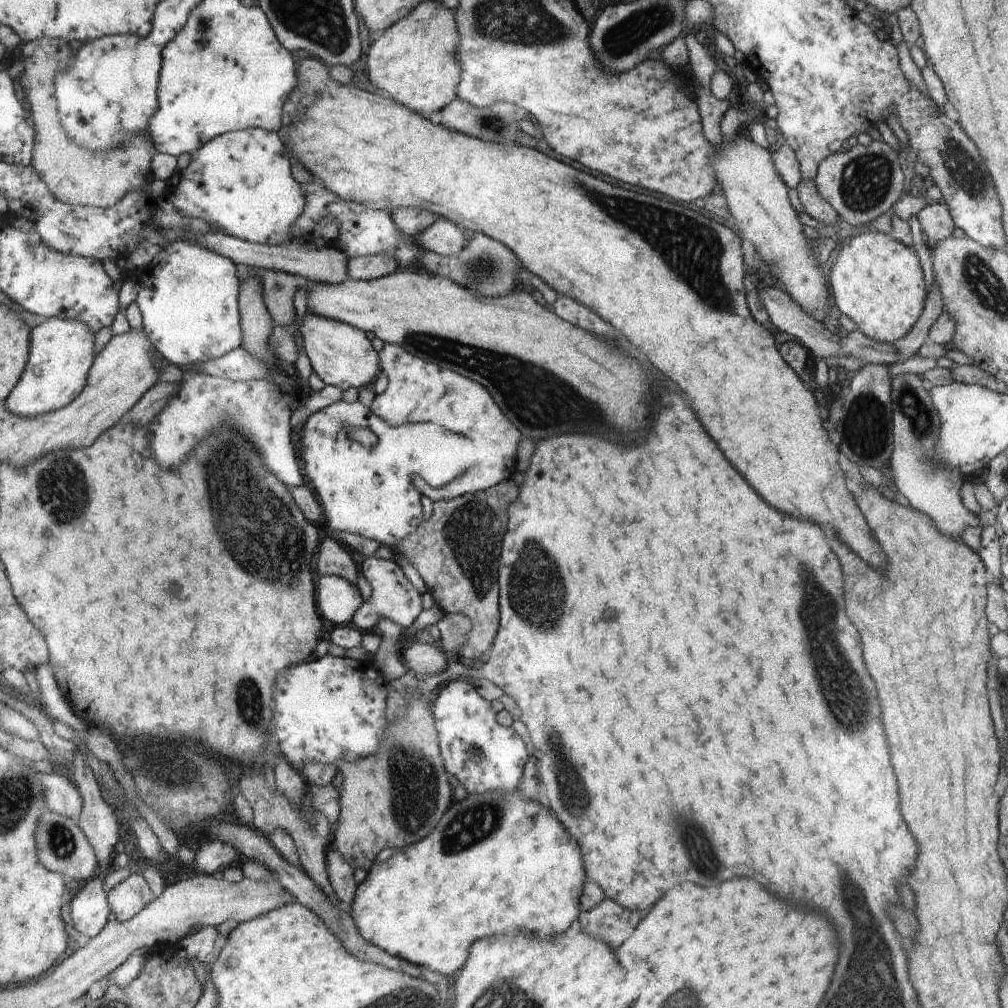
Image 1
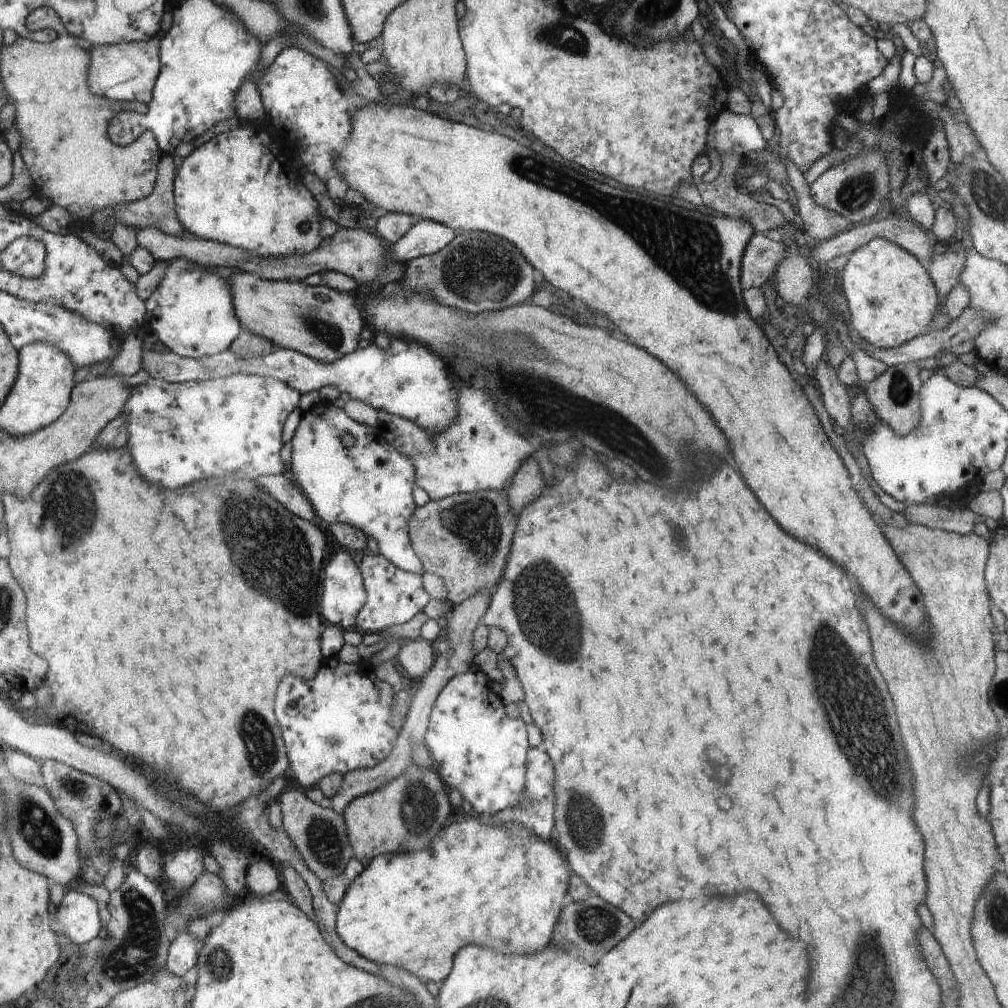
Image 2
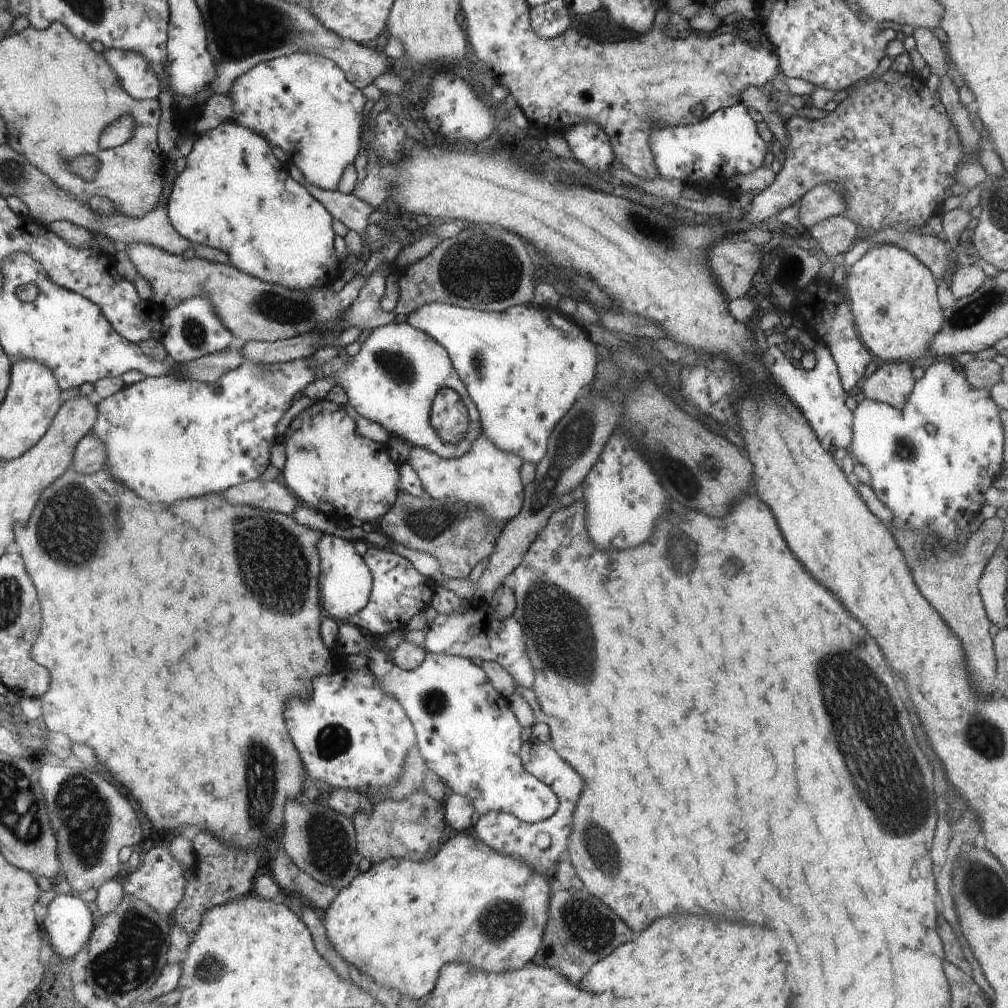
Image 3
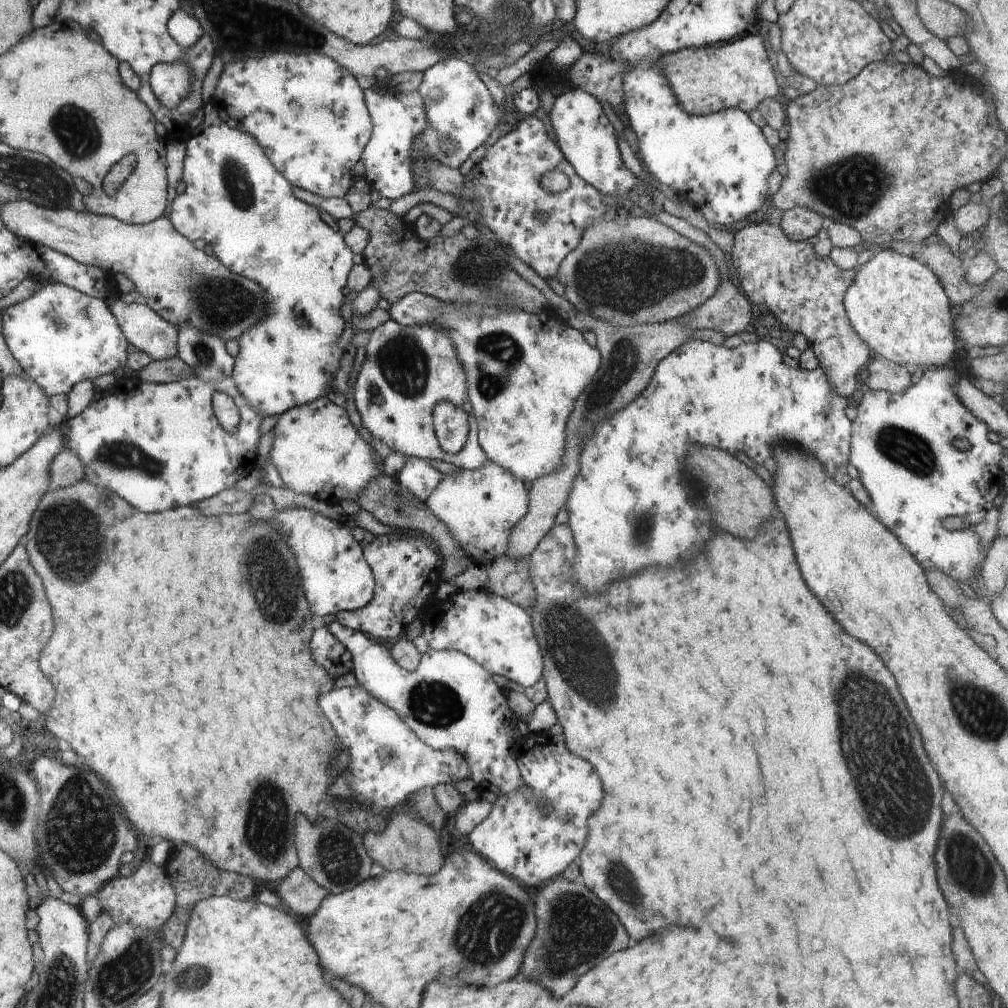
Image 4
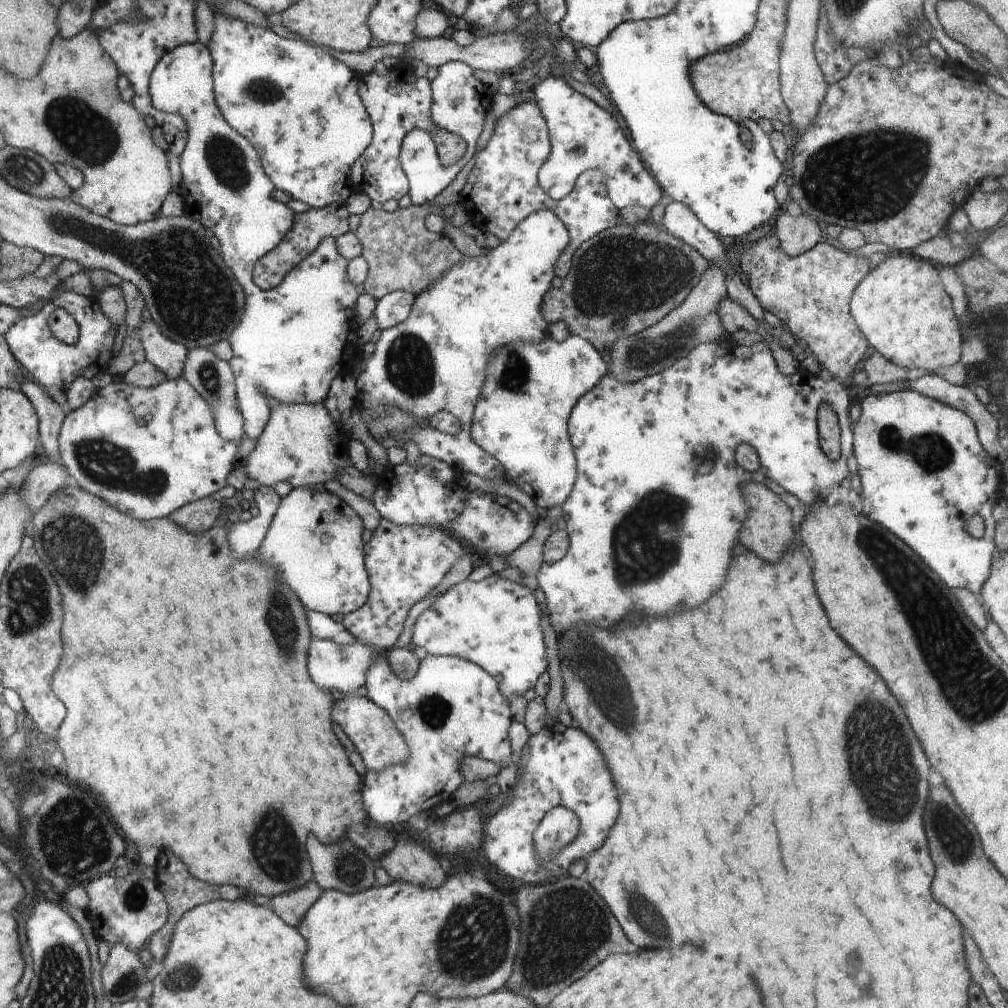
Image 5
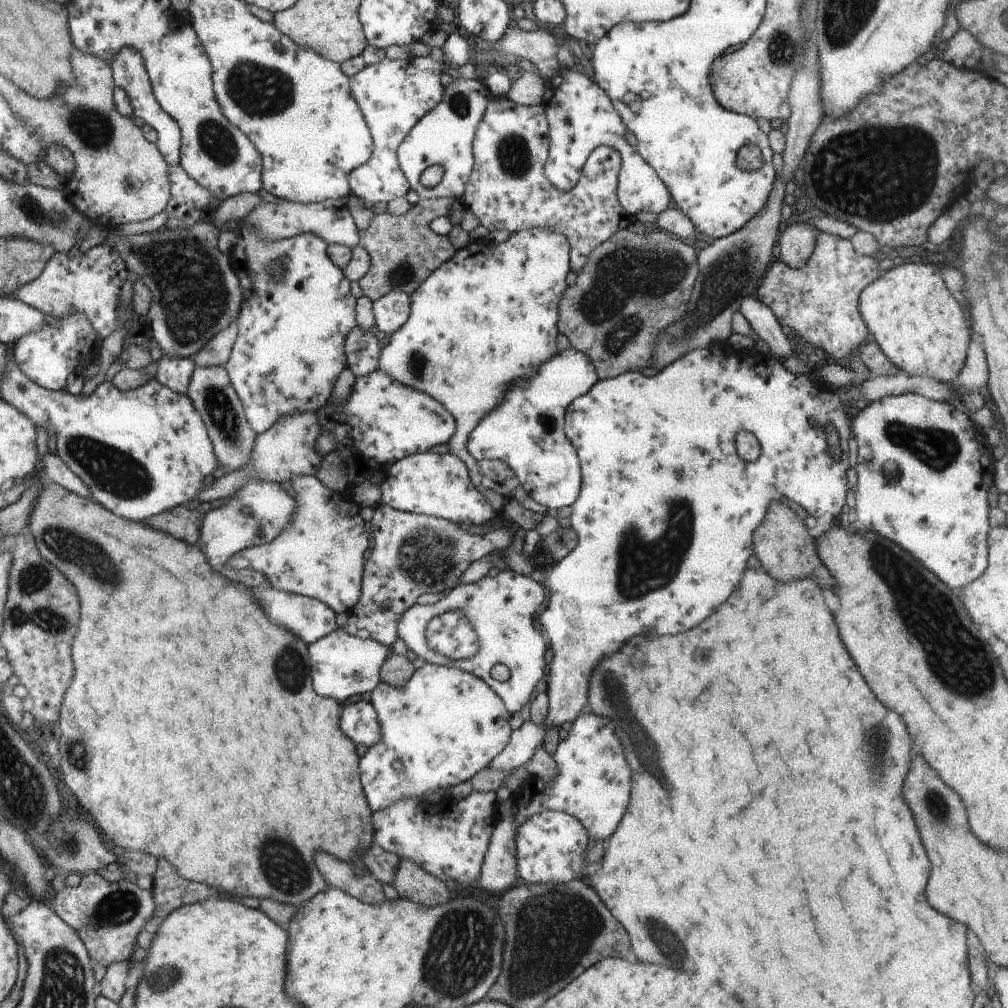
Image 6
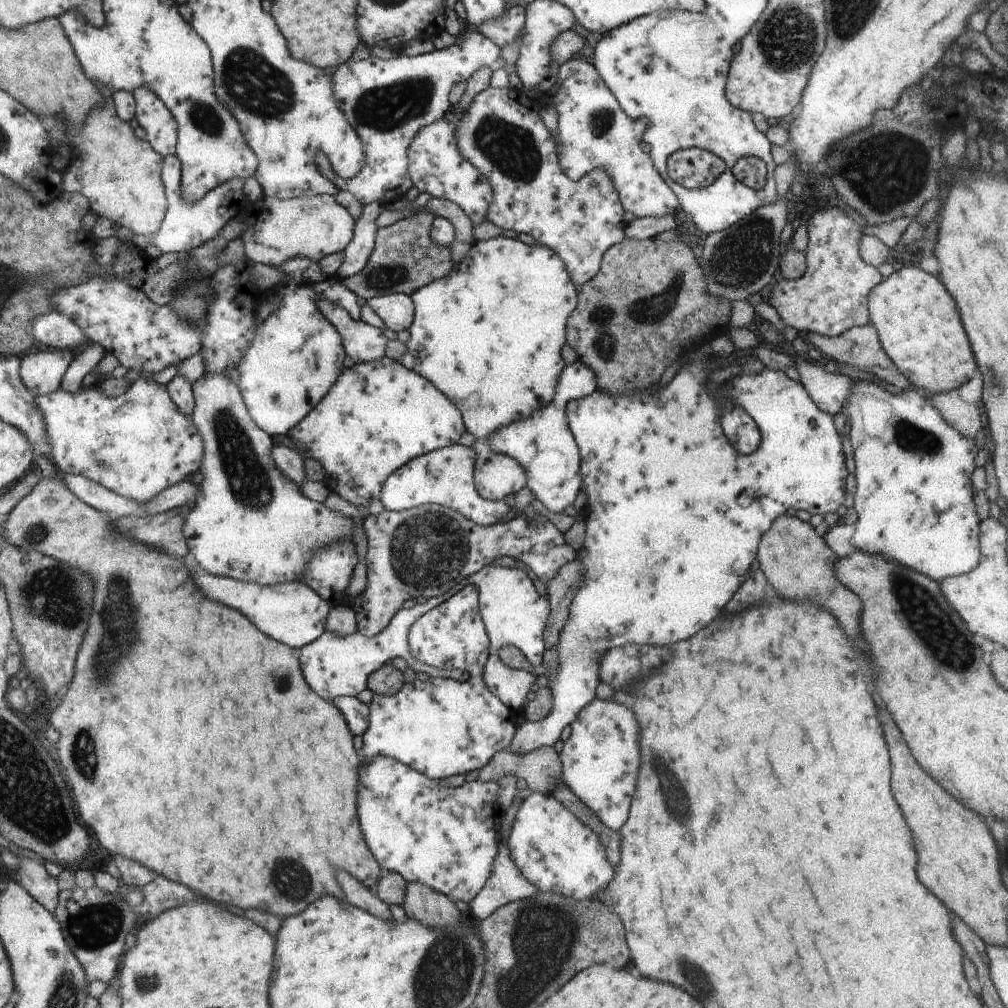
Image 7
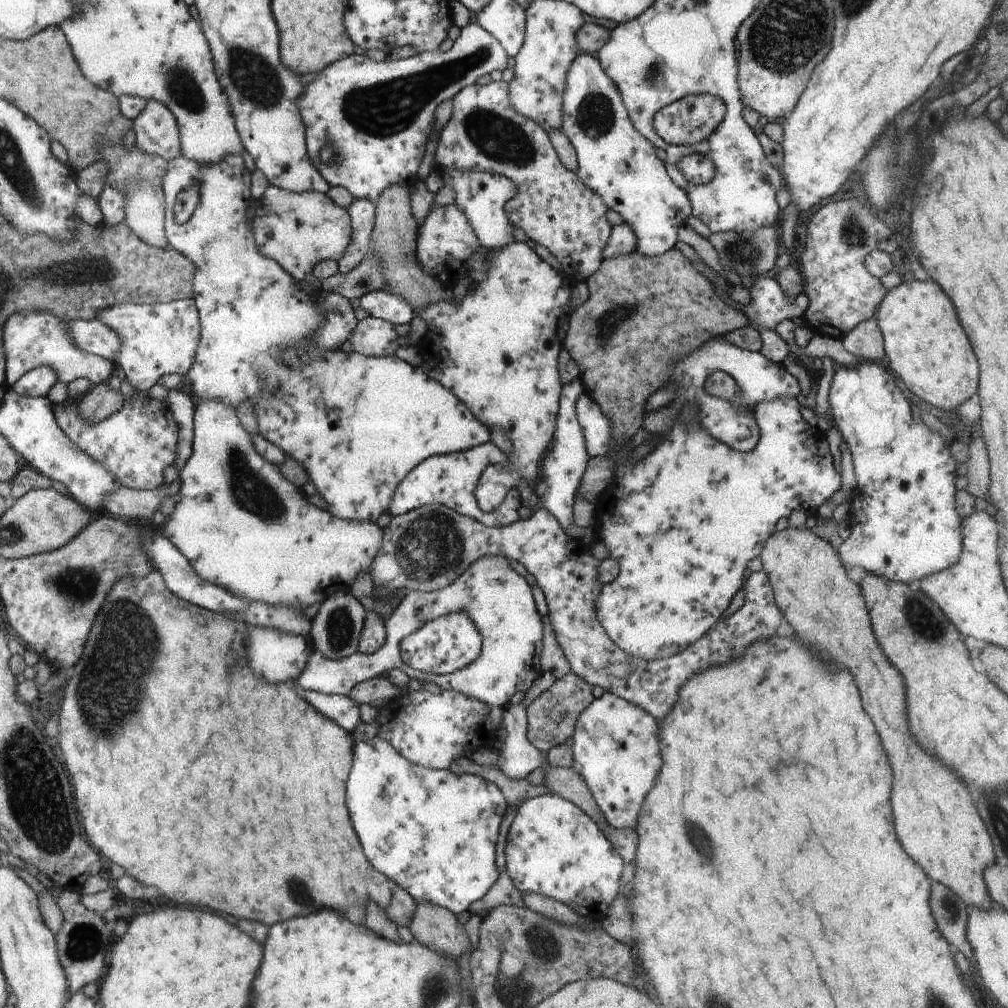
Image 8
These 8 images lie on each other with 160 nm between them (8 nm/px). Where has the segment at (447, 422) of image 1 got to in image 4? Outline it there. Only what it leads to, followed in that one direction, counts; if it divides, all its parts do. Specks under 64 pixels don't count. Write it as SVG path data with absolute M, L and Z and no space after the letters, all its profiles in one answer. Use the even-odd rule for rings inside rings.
M487 458L479 469L462 469L456 478L443 474L443 479L426 499L425 505L448 527L452 538L471 562L478 566L486 566L507 552L512 529L529 513L529 492L521 480Z

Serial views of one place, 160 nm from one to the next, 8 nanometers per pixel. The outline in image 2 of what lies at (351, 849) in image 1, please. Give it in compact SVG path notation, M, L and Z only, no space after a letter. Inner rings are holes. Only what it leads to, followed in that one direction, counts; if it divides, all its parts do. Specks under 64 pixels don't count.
M411 766L400 777L392 779L381 789L355 798L344 810L343 819L347 826L347 835L353 856L368 866L369 862L381 854L396 854L421 851L430 844L430 840L440 832L442 826L448 826L448 818L454 812L449 803L448 793L443 780L436 770L420 770Z

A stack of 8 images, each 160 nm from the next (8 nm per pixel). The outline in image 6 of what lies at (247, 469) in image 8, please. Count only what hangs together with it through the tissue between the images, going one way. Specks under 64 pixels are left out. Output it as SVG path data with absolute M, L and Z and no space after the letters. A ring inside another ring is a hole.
M223 366L196 367L190 377L187 397L202 417L220 468L227 474L242 471L252 460L257 433L247 421L243 404ZM262 477L246 481L235 493L219 501L213 511L204 513L201 518L199 544L204 550L204 556L208 558L208 564L232 582L244 582L248 588L260 586L267 579L264 573L248 569L234 572L226 570L224 564L244 549L271 543L285 531L286 525L295 515L296 507L296 501L286 493L284 484L267 481Z

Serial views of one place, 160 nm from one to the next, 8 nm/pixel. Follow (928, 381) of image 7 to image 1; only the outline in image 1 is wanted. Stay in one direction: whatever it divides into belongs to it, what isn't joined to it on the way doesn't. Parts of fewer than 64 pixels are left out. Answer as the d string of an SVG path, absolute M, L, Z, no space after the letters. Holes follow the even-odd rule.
M871 231L839 242L831 262L830 295L834 296L839 312L855 322L857 330L862 331L869 339L894 345L918 322L928 292L922 267L913 247L898 242L890 234Z

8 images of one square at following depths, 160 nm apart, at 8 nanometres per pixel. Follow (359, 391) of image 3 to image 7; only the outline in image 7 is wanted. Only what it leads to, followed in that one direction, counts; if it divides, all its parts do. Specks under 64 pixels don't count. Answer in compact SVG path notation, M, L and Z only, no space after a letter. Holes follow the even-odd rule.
M501 236L474 242L461 263L454 263L447 277L435 280L411 294L415 313L409 328L410 338L405 344L407 351L399 361L406 368L421 374L426 380L432 382L440 392L444 392L444 396L460 411L467 431L476 438L476 442L472 446L476 454L473 470L474 486L479 496L487 501L502 502L503 498L508 494L521 494L525 496L527 476L522 465L507 454L495 453L492 449L489 449L487 441L489 440L489 436L494 434L494 431L516 422L517 419L527 419L534 411L540 410L552 402L558 379L566 365L562 358L561 350L567 344L565 337L567 333L567 320L574 308L576 308L579 299L579 292L576 291L574 285L563 260L551 248L538 242L534 245L528 245L520 241L520 239Z

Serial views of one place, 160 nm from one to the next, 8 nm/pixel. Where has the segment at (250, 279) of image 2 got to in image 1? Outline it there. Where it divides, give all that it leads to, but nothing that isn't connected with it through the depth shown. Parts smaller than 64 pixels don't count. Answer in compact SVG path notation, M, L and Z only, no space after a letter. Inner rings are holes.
M307 310L298 330L302 334L302 344L314 374L325 384L338 386L343 391L373 386L381 372L379 355L362 329Z

